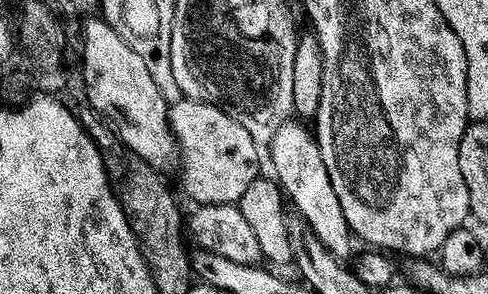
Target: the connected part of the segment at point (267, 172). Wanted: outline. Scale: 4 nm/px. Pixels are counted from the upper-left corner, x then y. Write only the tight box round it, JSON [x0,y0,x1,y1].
[256,132,353,260]

